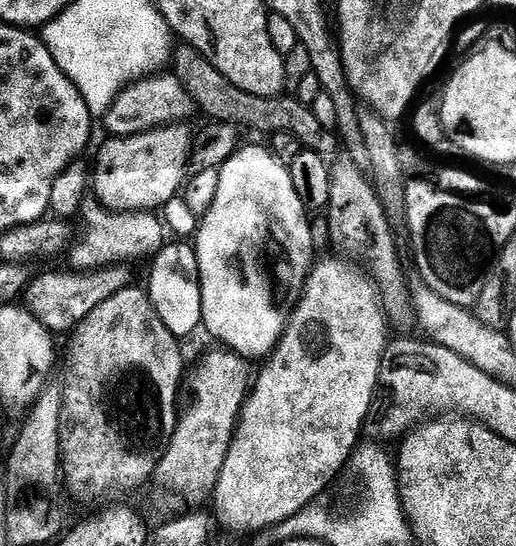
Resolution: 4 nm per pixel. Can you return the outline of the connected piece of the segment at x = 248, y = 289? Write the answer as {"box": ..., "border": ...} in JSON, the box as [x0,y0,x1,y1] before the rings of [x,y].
{"box":[194,146,314,360],"border":[[[248,146],[237,149],[228,160],[221,166],[220,181],[218,183],[218,194],[214,198],[213,206],[208,212],[199,219],[200,231],[196,234],[196,242],[194,241],[194,249],[196,251],[196,259],[198,260],[198,268],[200,269],[200,287],[202,288],[202,323],[203,329],[208,329],[208,334],[212,338],[217,338],[220,342],[225,342],[227,349],[234,355],[239,355],[245,360],[252,358],[260,358],[264,360],[275,350],[276,345],[280,342],[280,338],[284,335],[284,330],[288,326],[290,317],[290,307],[299,299],[304,283],[308,281],[308,275],[312,273],[314,265],[314,257],[312,258],[312,226],[308,223],[310,218],[309,211],[304,209],[302,201],[294,192],[294,183],[291,179],[291,172],[285,163],[281,162],[271,149],[260,146]]]}

